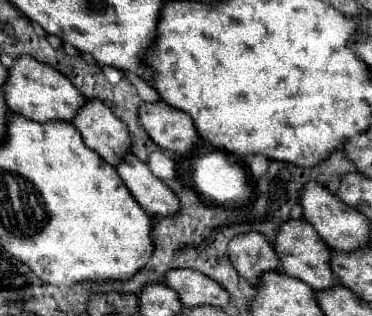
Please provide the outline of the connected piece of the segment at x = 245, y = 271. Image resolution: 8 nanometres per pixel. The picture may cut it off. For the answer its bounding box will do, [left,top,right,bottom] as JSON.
[228,232,280,284]

